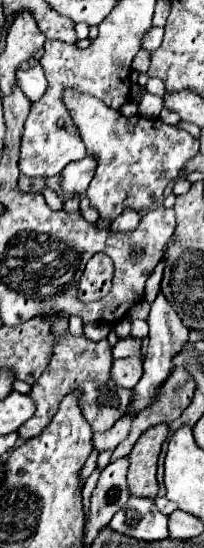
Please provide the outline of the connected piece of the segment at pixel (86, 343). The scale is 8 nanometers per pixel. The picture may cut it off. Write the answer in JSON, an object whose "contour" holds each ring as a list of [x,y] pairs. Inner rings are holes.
{"contour":[[[68,334],[64,342],[60,342],[58,338],[46,372],[40,376],[40,380],[32,386],[32,392],[30,392],[30,396],[36,402],[36,414],[18,428],[18,434],[26,440],[38,436],[50,424],[51,418],[58,410],[59,403],[66,396],[66,392],[70,392],[72,388],[80,388],[82,392],[80,408],[84,412],[84,418],[90,422],[92,432],[108,432],[114,426],[114,422],[120,416],[124,416],[124,412],[128,410],[130,396],[132,396],[130,390],[116,388],[114,382],[110,380],[112,360],[114,358],[112,358],[108,340],[92,342],[86,336],[72,336],[72,334]]]}

